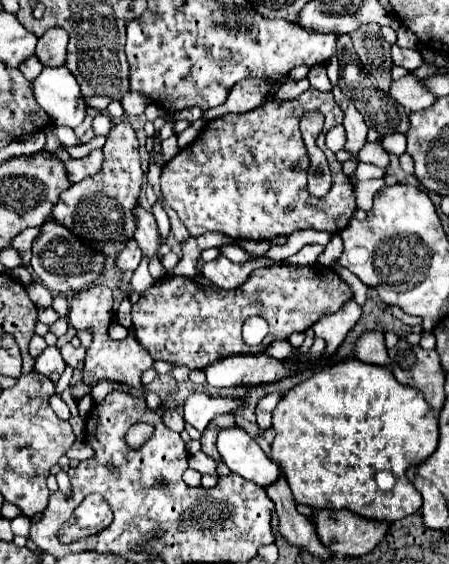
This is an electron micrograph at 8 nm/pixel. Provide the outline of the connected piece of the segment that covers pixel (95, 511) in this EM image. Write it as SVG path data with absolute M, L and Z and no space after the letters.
M92 493L74 510L72 518L63 526L59 540L62 544L83 540L107 528L111 520L113 512L107 500L98 493Z

